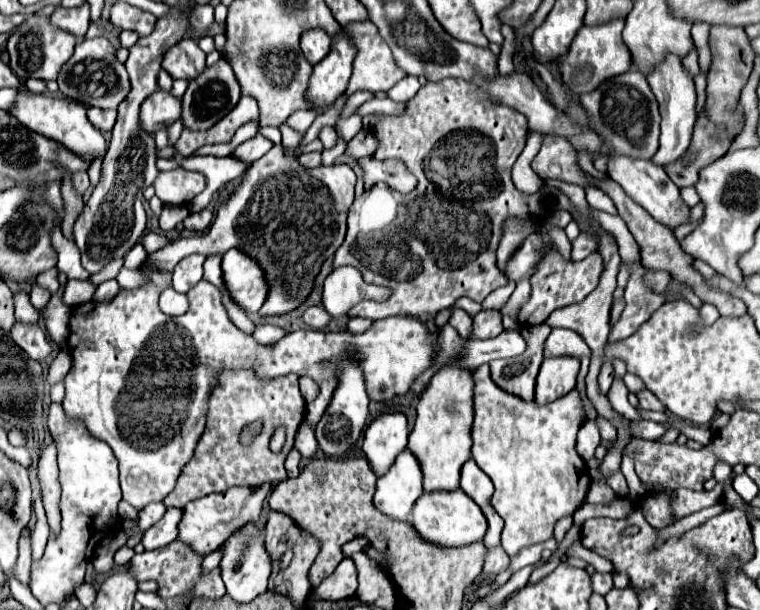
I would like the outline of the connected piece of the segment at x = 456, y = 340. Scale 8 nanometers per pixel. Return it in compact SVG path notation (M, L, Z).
M447 323L441 333L439 333L439 345L437 345L437 357L435 357L435 363L423 371L413 383L411 383L411 397L413 397L413 403L417 403L419 395L425 391L425 387L429 385L431 377L441 369L441 367L447 367L447 365L459 365L461 369L477 369L479 365L483 363L489 363L493 359L507 359L507 357L515 357L515 355L521 355L525 351L525 339L521 337L521 333L517 331L503 331L501 335L493 337L493 339L471 339L471 341L465 341L463 337L459 337L459 333Z

